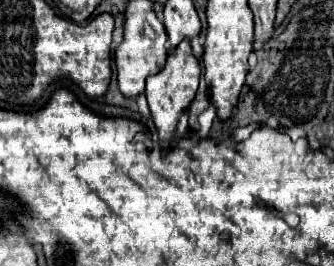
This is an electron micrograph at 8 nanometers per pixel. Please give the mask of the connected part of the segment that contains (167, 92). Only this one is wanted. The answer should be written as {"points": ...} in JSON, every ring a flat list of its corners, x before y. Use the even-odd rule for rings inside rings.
{"points":[[185,38,185,42,181,42,181,44,177,46,177,50,171,50,171,52,169,52,163,70,147,78,145,96,147,96,149,110,151,110,153,122,155,122,157,130,159,130,159,136,161,136,161,138,171,138,171,134,175,132,179,114,191,104,191,100,193,100,195,92,197,92,199,74,201,74,199,62,197,62,197,58,193,56,189,38]]}

